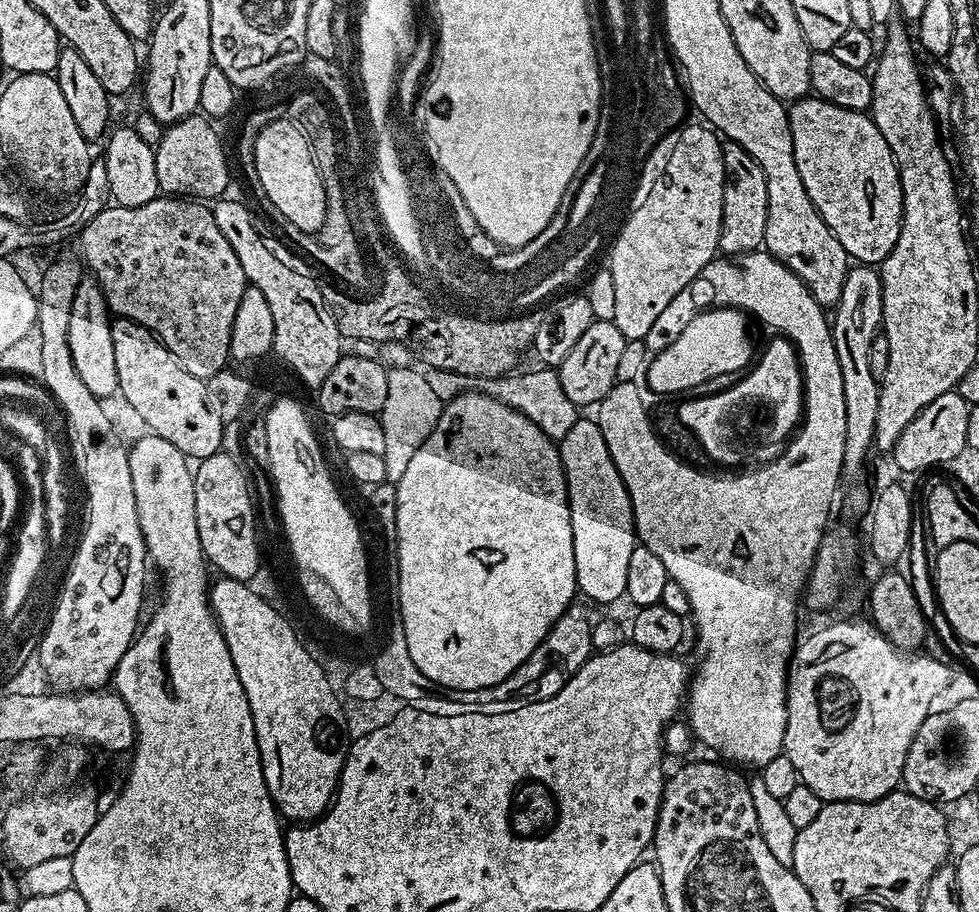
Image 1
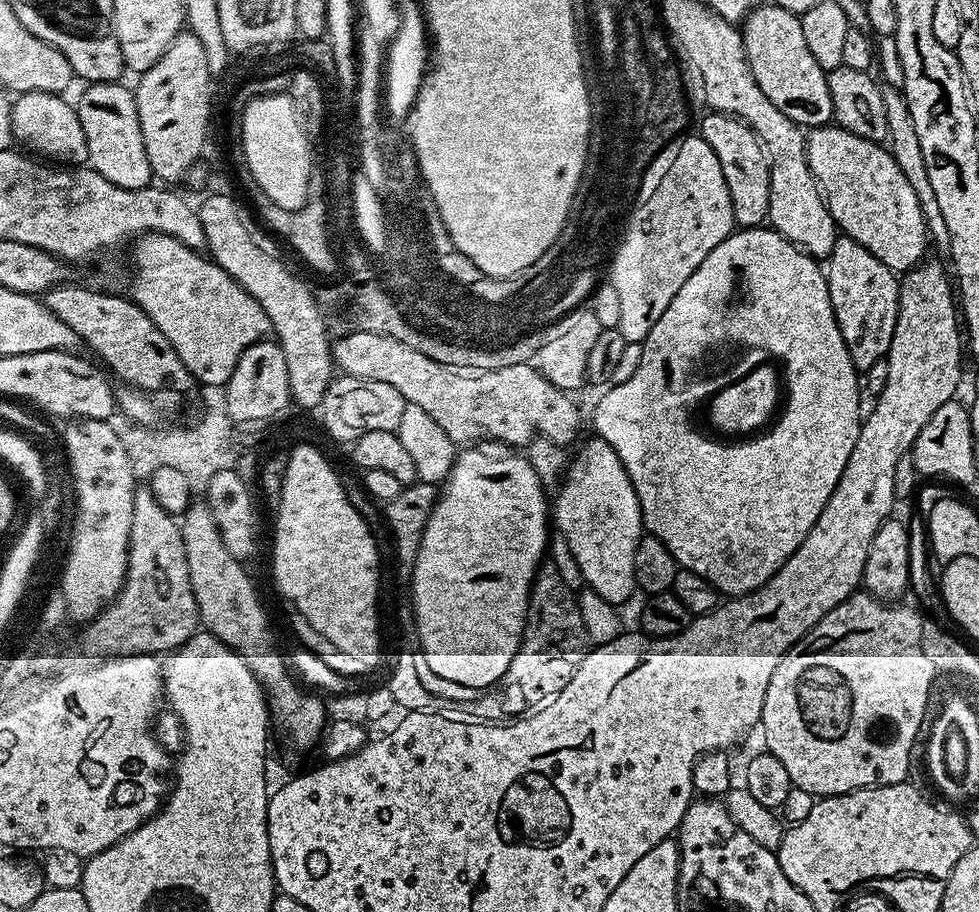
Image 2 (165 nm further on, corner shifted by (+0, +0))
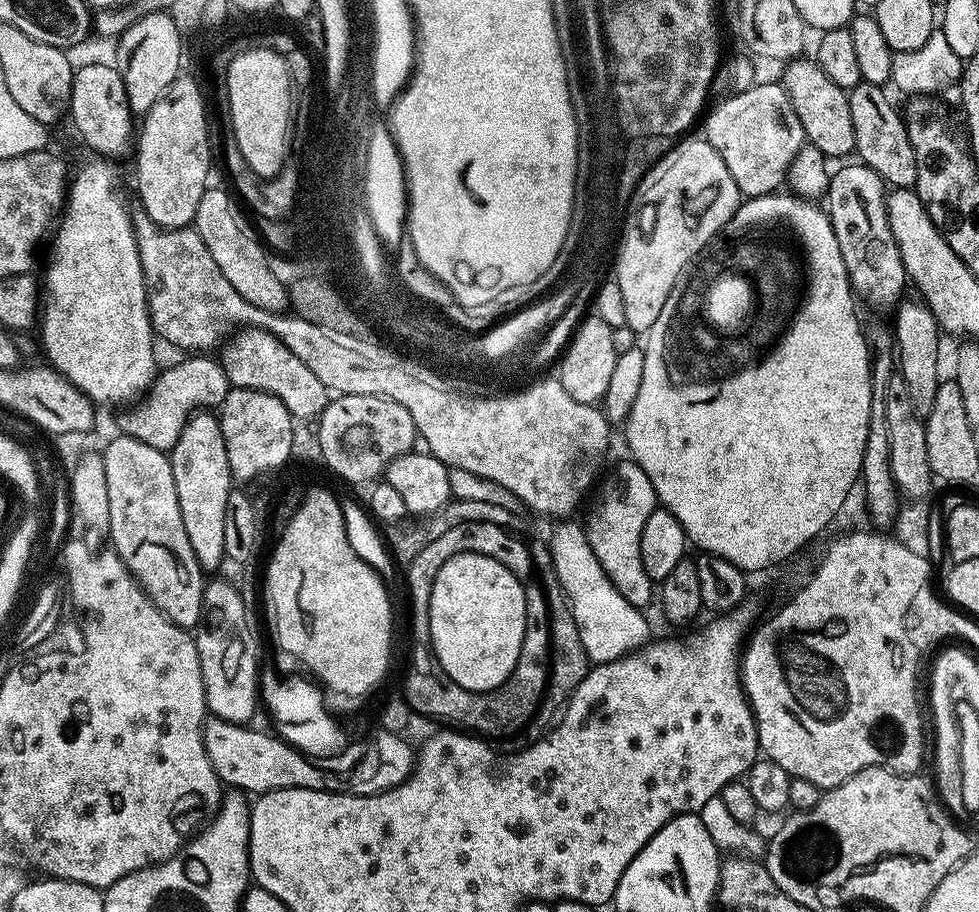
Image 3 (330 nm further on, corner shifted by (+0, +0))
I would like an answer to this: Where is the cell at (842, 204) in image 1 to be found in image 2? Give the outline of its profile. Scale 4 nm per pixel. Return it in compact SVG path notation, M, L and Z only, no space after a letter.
M835 123L811 129L806 139L808 165L824 193L824 203L828 205L837 229L843 235L854 238L854 242L866 246L866 250L870 250L870 254L874 254L878 262L882 262L894 273L903 274L921 263L926 256L924 251L930 248L927 222L923 218L913 187L902 174L889 149L883 143L862 138Z

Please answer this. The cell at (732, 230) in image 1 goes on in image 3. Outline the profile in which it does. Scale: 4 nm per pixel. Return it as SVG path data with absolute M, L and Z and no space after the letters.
M783 83L754 84L744 93L721 99L718 104L703 117L703 139L726 162L726 170L730 170L730 178L734 178L741 197L773 195L779 189L776 187L785 183L788 167L806 144L792 97Z

